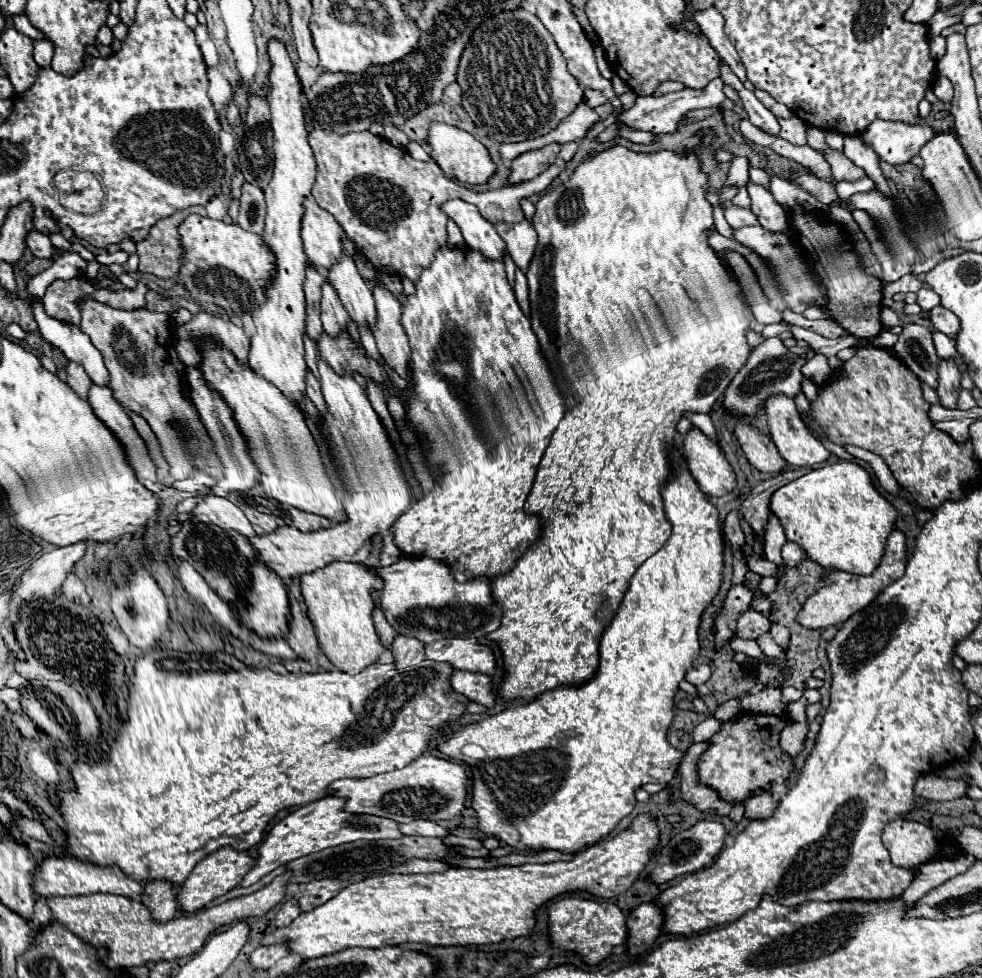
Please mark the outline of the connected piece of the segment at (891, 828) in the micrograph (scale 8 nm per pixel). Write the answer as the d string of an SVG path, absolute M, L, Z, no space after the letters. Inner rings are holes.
M891 821L885 825L883 829L883 845L889 849L891 853L891 863L897 867L905 867L911 871L917 871L921 865L933 861L933 859L943 859L947 855L947 859L955 859L963 853L961 845L947 833L941 831L937 827L931 827L927 823L917 823L917 821Z

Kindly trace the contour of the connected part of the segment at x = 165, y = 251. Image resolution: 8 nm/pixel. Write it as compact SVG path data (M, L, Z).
M187 207L187 209L175 211L173 215L157 221L145 239L137 241L139 271L153 273L157 277L177 275L179 255L181 255L177 225L191 213L207 215L205 207Z

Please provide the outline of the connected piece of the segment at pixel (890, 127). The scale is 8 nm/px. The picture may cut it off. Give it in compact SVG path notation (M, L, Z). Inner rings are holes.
M873 121L859 139L871 147L881 161L891 165L909 163L919 149L933 137L931 127L909 125L901 121Z

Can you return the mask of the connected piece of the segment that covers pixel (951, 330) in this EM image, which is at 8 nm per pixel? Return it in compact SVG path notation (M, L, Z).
M937 305L929 311L929 321L933 323L933 327L949 337L955 337L959 333L959 321L957 321L957 315L951 313L949 309Z

